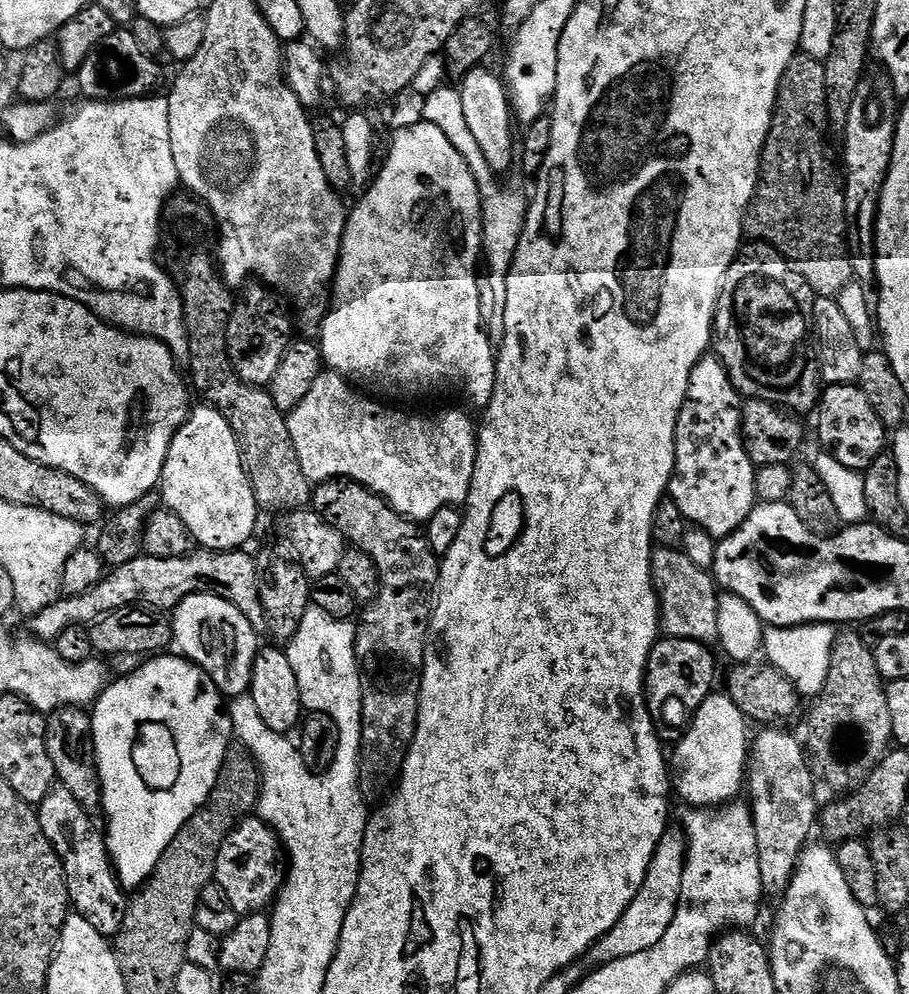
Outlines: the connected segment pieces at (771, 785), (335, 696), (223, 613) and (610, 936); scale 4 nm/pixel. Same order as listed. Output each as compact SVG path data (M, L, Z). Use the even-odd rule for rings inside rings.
M776 726L765 727L760 737L753 739L750 744L750 759L747 761L746 788L752 791L750 807L752 821L758 838L758 862L762 870L762 882L765 893L782 894L792 883L792 877L800 866L800 857L804 855L806 845L809 843L808 835L818 824L818 807L816 808L816 788L814 775L810 767L806 748L788 732L779 732Z
M316 606L309 607L300 621L293 640L288 643L286 653L290 666L294 670L294 678L298 678L301 705L308 712L321 712L330 718L334 718L334 722L340 731L338 754L334 758L331 768L336 772L350 770L350 758L361 758L360 715L364 705L362 673L360 663L356 660L356 624L351 619L336 619L331 616L328 610L319 612Z
M196 592L177 605L171 613L170 623L173 641L177 645L184 644L183 655L204 670L221 694L235 698L249 691L258 653L258 633L238 606L212 593Z
M665 831L664 837L657 842L646 878L620 921L600 939L599 944L592 945L590 960L593 960L593 965L603 966L627 956L642 954L642 950L658 946L658 942L662 942L662 934L670 930L670 922L674 922L674 914L680 905L684 861L688 858L685 833L672 831Z

